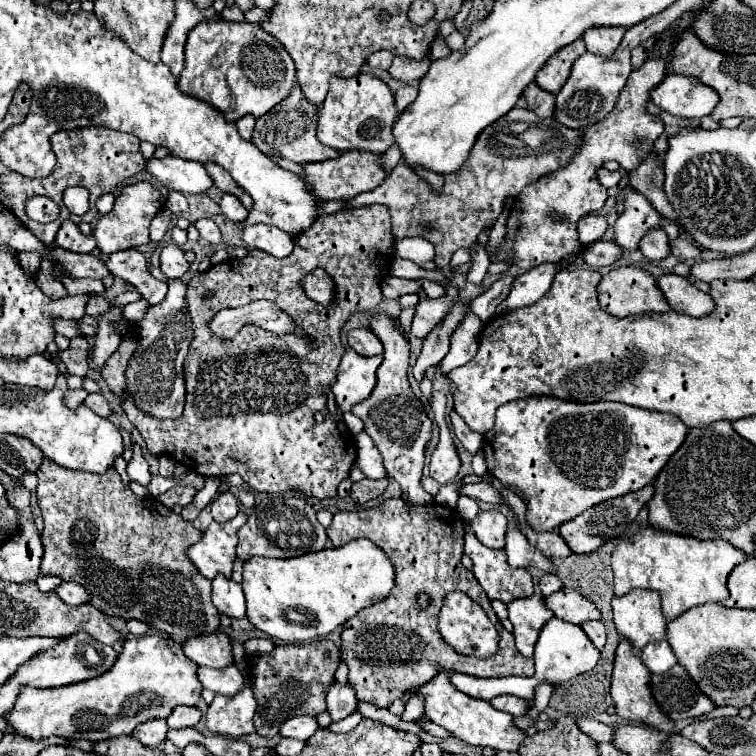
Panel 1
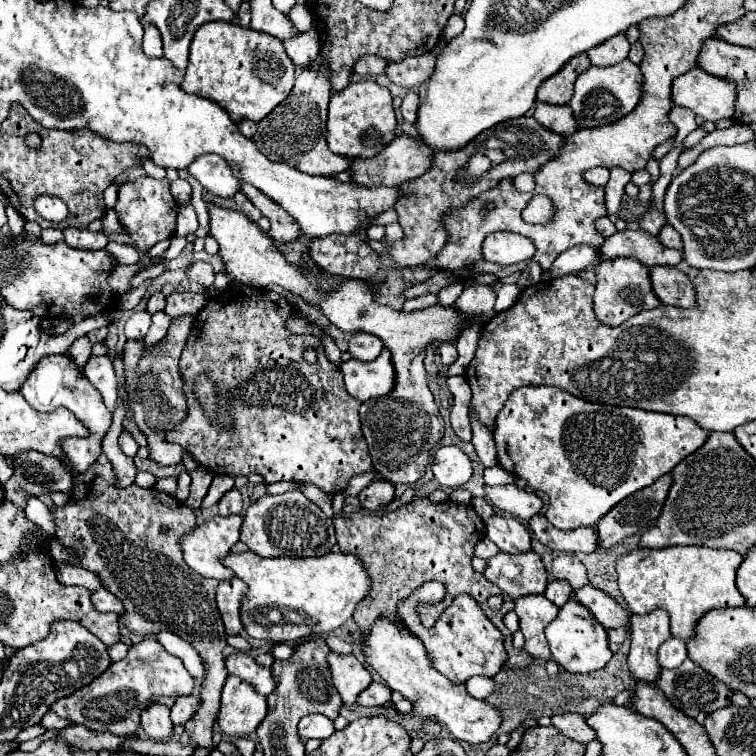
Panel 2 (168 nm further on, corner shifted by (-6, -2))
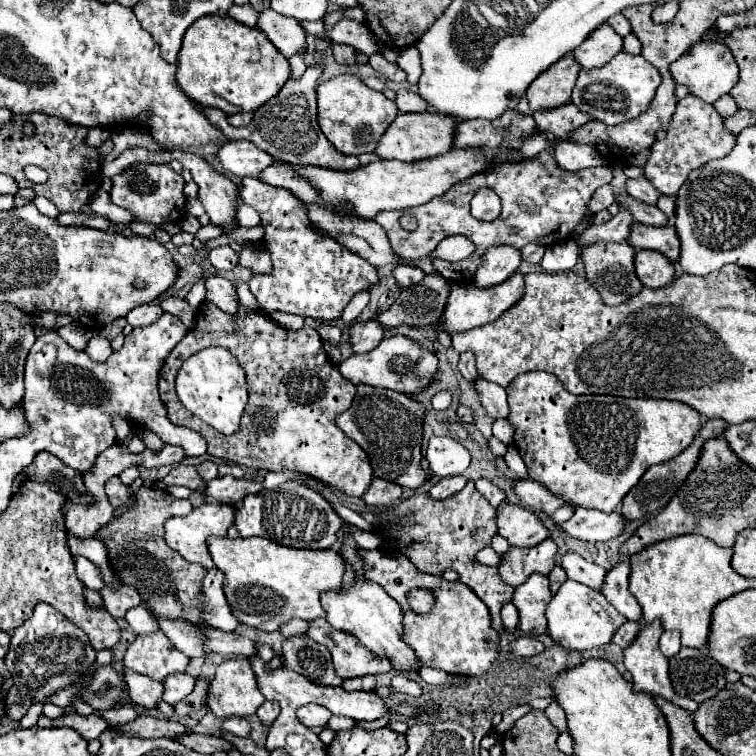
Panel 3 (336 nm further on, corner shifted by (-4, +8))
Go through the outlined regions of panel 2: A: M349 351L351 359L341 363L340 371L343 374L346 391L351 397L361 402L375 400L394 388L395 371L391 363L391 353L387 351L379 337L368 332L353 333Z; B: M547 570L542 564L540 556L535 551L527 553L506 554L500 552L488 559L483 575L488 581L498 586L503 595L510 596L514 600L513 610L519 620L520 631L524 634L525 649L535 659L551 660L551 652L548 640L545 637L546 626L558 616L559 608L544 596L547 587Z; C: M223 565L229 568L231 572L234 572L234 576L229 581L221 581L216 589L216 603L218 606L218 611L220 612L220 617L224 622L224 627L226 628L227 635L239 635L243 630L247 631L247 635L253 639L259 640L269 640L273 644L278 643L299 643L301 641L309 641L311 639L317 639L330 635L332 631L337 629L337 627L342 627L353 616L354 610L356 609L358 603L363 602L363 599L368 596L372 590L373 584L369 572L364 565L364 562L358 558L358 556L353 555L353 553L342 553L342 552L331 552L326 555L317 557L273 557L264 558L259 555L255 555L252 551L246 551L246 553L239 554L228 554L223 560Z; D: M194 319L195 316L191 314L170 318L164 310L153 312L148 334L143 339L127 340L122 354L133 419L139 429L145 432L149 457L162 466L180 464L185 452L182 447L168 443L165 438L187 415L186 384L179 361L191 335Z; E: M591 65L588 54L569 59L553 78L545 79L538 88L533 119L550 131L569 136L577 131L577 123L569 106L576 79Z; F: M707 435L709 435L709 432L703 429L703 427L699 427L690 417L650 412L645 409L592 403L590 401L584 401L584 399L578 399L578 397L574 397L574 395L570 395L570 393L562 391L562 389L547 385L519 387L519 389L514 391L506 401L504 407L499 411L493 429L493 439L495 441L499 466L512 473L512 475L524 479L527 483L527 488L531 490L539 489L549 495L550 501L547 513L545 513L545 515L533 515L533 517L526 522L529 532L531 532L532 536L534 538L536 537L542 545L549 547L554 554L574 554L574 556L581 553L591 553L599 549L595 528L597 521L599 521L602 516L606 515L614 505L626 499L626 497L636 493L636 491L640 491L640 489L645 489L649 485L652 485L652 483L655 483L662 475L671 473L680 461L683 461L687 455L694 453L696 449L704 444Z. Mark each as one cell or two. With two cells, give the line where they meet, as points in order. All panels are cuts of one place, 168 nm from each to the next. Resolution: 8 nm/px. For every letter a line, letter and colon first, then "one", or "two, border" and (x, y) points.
A: two, border (384, 348), (372, 360), (364, 361), (353, 356), (351, 357)
B: two, border (543, 594), (528, 594), (514, 600)
C: two, border (235, 576), (238, 576), (247, 587), (240, 607), (240, 620), (244, 629)
D: two, border (171, 318), (167, 331), (160, 339), (153, 344), (147, 344), (142, 340)
E: two, border (536, 100), (552, 104), (568, 104)
F: two, border (545, 515), (549, 522), (562, 529), (594, 526)

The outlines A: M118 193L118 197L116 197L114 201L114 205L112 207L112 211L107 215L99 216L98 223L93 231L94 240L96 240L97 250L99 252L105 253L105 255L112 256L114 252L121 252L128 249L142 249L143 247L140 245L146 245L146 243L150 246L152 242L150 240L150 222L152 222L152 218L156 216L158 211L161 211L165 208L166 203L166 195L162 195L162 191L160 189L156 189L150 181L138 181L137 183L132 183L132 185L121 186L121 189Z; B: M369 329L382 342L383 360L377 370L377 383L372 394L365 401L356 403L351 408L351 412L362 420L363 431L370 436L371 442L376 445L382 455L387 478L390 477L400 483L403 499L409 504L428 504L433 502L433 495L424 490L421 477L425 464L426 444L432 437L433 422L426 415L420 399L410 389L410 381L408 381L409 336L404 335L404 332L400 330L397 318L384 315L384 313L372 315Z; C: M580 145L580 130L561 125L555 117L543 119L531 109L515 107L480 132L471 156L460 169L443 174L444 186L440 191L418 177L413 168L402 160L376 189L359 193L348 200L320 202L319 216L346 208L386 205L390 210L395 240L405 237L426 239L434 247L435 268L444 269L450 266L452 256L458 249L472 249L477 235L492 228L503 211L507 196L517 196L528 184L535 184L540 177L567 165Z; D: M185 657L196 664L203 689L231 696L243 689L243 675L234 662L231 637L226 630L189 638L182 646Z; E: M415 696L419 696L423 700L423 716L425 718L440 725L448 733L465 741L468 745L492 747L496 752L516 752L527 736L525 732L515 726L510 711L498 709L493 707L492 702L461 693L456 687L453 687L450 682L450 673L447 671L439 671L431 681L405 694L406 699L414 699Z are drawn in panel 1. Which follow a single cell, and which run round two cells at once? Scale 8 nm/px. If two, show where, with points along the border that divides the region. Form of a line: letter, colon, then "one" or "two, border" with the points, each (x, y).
A: one
B: one
C: one
D: two, border (235, 663), (220, 669), (205, 665), (197, 666)
E: one

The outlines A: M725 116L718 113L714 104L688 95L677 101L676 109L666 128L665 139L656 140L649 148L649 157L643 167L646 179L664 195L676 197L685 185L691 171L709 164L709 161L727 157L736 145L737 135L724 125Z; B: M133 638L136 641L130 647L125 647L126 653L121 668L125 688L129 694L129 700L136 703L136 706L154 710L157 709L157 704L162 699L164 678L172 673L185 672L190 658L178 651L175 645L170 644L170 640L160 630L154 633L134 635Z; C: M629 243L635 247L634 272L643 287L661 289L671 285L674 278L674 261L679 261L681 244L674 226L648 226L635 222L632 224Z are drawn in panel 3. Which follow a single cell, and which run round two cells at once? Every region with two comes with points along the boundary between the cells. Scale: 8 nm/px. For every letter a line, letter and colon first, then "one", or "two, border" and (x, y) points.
A: one
B: two, border (123, 670), (132, 668), (137, 672), (162, 682)
C: two, border (636, 250), (643, 248), (659, 251), (672, 263)

